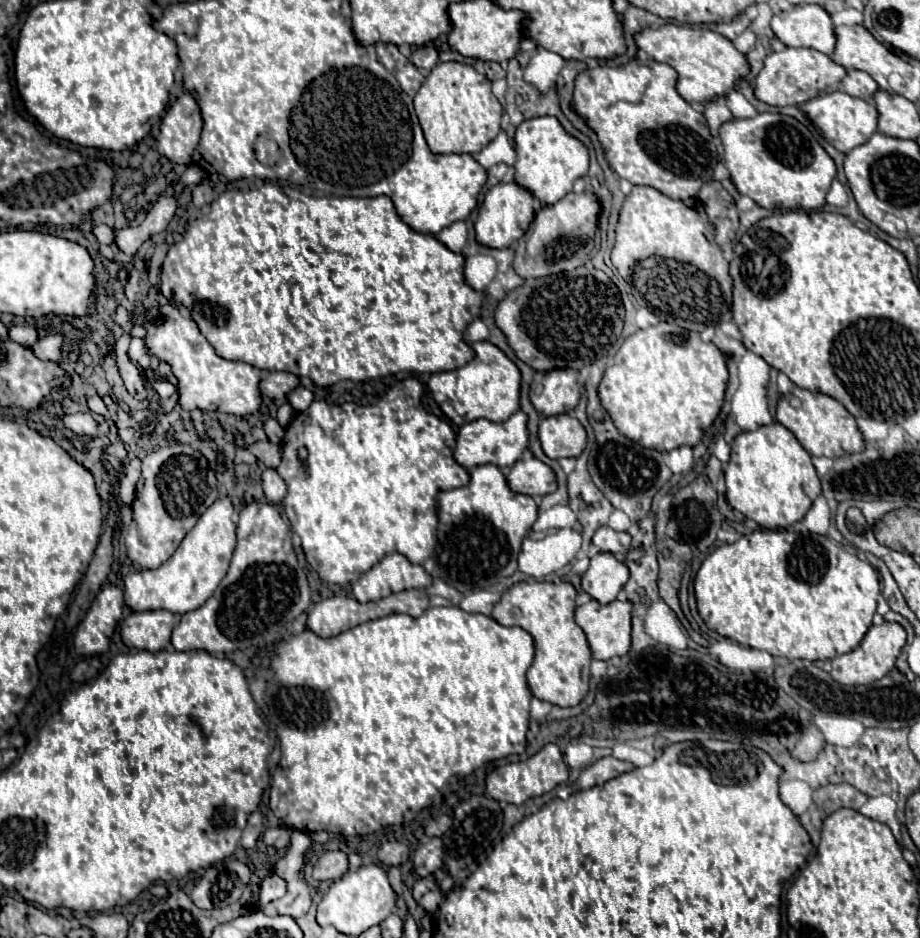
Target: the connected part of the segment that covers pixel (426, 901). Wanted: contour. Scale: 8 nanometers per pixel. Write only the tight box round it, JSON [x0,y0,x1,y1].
[419,889,442,914]

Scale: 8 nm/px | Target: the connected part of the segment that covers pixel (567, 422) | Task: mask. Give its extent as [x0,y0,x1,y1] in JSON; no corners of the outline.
[539,414,587,458]

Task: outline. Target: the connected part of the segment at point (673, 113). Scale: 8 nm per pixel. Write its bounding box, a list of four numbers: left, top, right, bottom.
[571,58,717,200]

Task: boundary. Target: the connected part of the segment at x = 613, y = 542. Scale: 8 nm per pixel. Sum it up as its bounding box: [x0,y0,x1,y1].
[593,526,631,554]

